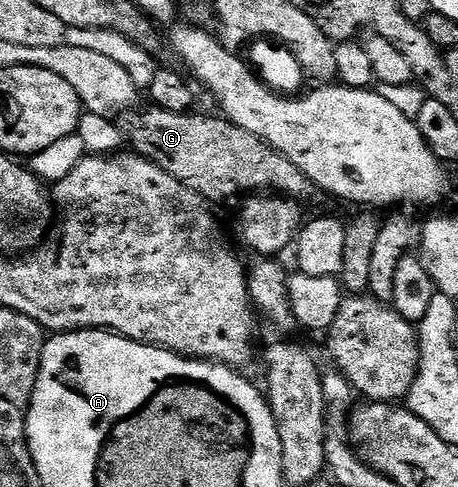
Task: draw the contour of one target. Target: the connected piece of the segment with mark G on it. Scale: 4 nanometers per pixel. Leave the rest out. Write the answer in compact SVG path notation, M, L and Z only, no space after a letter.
M133 107L119 114L118 124L125 142L139 156L174 175L178 183L209 203L228 201L239 193L255 195L265 191L305 203L314 194L311 179L301 169L294 167L286 155L223 115L203 117L199 111L171 113L155 107L140 108Z

